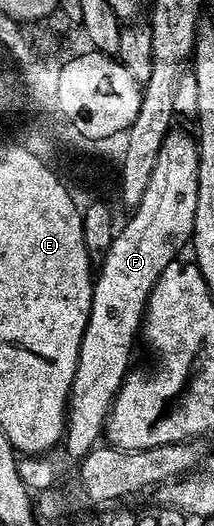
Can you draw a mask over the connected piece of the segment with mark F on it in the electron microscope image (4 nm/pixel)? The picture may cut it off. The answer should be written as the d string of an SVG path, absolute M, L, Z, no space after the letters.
M172 129L168 135L165 136L162 141L160 148L158 149L158 159L154 161L154 173L150 173L150 185L146 185L146 193L142 193L142 201L138 201L138 205L131 212L132 215L128 219L128 224L121 226L117 230L116 236L112 239L110 249L106 253L106 257L99 263L98 270L94 275L94 282L92 284L92 304L90 305L90 317L86 321L86 329L82 333L82 345L80 346L80 352L78 353L78 365L74 369L74 381L70 385L70 393L68 394L68 413L66 416L66 426L64 428L64 437L62 445L57 446L55 449L43 454L43 455L24 455L23 457L17 458L16 468L18 473L22 477L22 481L27 485L29 491L33 493L39 493L41 491L50 491L57 486L56 482L67 473L68 470L73 470L74 465L79 464L80 460L92 450L93 447L97 446L101 442L102 436L104 435L104 423L108 419L108 411L112 407L112 403L116 400L116 395L120 391L120 387L124 384L124 376L128 374L130 370L130 364L128 364L128 354L132 351L132 346L135 345L136 339L138 343L138 336L142 331L142 320L144 312L148 310L148 298L150 293L154 289L154 285L158 281L158 277L162 277L162 273L166 269L166 265L170 265L177 258L176 255L192 238L192 230L194 229L194 213L196 212L196 206L198 205L198 149L196 148L196 140L191 134L188 135L184 131L178 131L178 129Z

